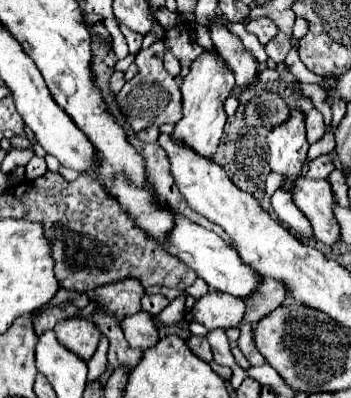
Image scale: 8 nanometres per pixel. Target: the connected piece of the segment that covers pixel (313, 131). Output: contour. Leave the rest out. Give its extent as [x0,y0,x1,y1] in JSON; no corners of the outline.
[306,108,326,144]

